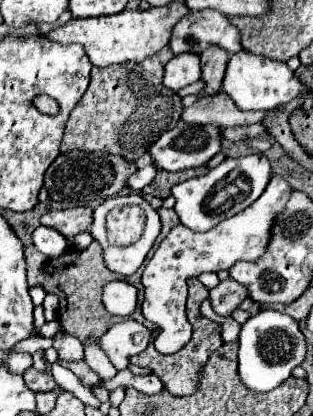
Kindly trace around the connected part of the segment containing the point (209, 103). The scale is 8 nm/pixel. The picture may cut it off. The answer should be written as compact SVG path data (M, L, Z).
M219 90L215 96L201 96L191 108L185 108L181 120L189 124L215 124L219 128L235 128L235 126L249 126L255 122L263 124L269 114L277 114L281 110L283 106L267 112L263 110L243 112L225 92Z

